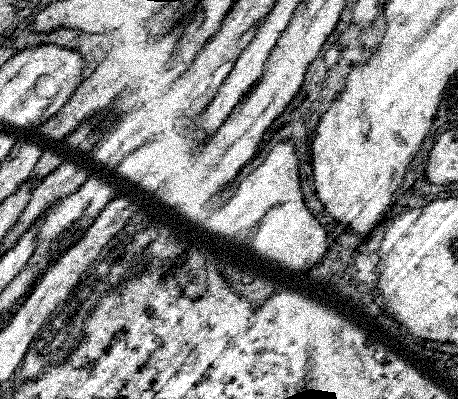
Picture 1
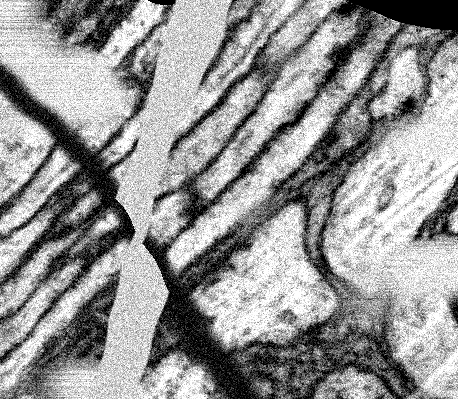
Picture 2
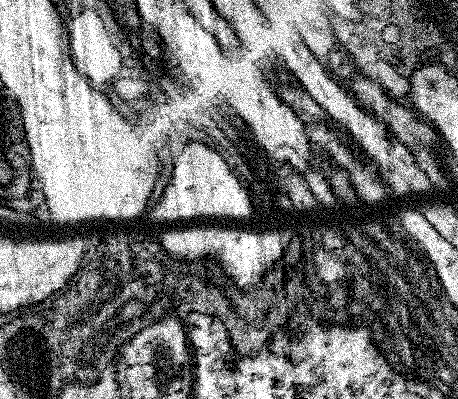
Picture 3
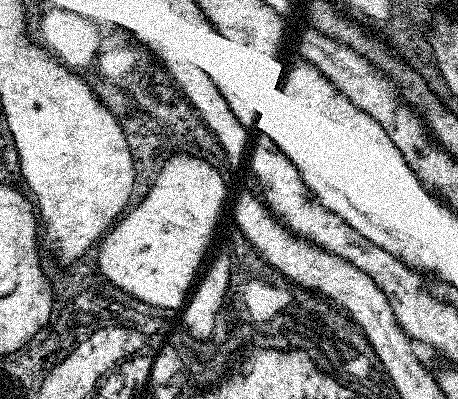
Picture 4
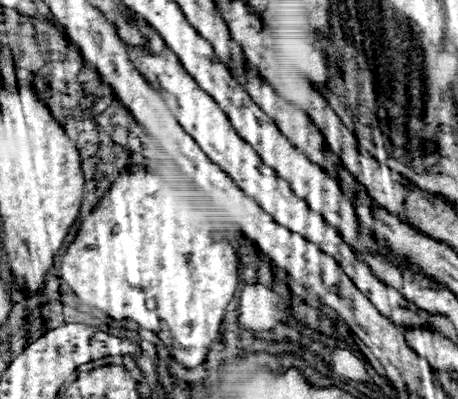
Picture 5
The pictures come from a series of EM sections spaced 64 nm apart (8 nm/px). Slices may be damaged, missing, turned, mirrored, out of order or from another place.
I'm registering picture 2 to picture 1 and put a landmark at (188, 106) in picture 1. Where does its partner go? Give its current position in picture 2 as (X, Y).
(210, 142)

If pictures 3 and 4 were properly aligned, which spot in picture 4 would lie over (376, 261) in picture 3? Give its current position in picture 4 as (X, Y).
(316, 295)

